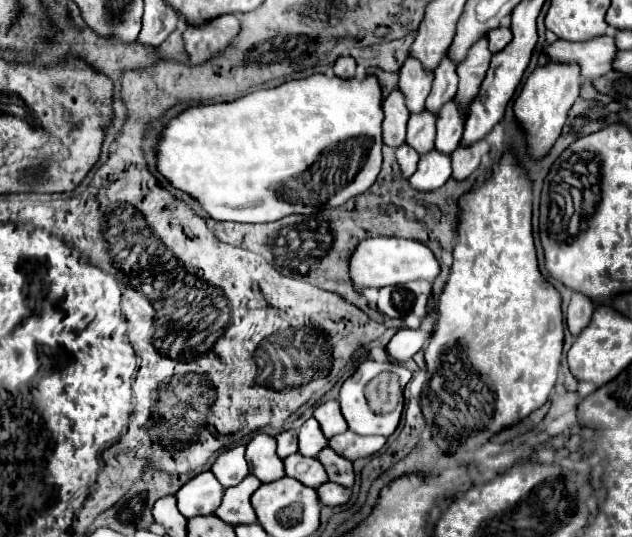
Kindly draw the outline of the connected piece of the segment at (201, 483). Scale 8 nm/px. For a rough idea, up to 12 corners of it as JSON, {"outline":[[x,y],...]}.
{"outline":[[211,471],[185,483],[175,497],[189,519],[211,515],[223,491]]}

